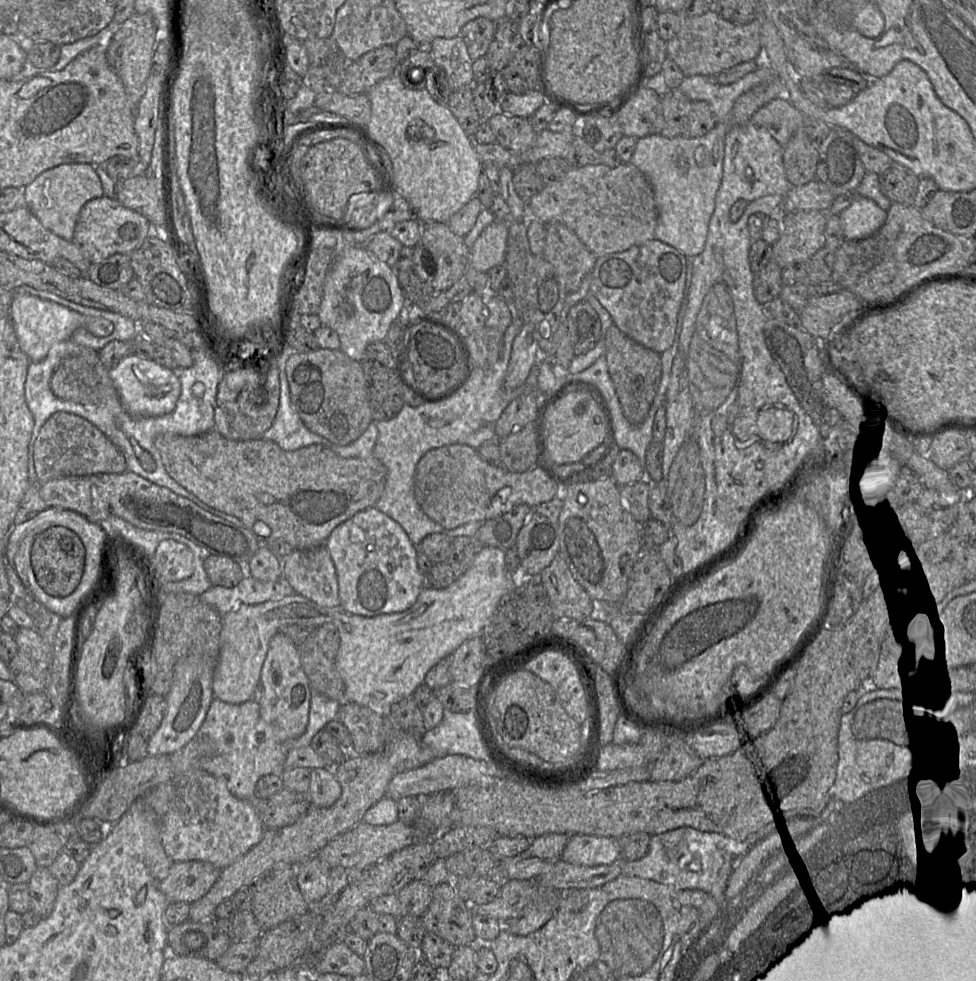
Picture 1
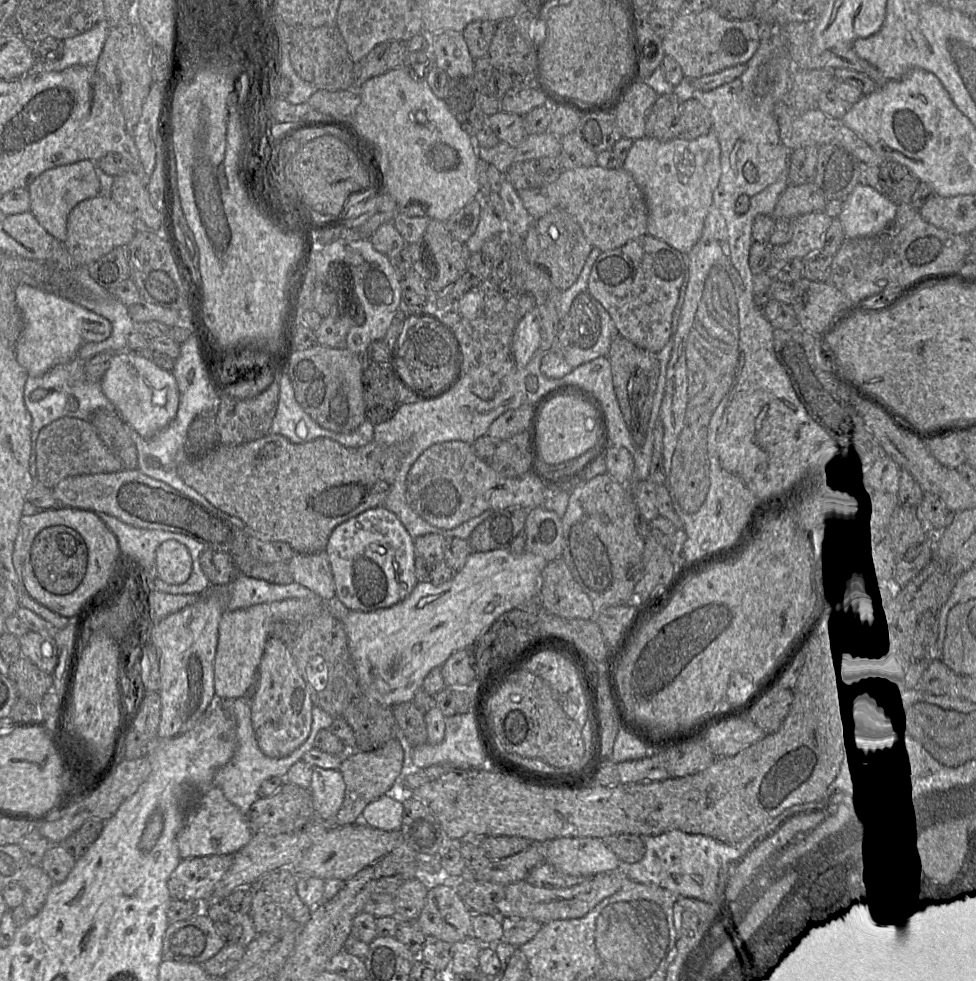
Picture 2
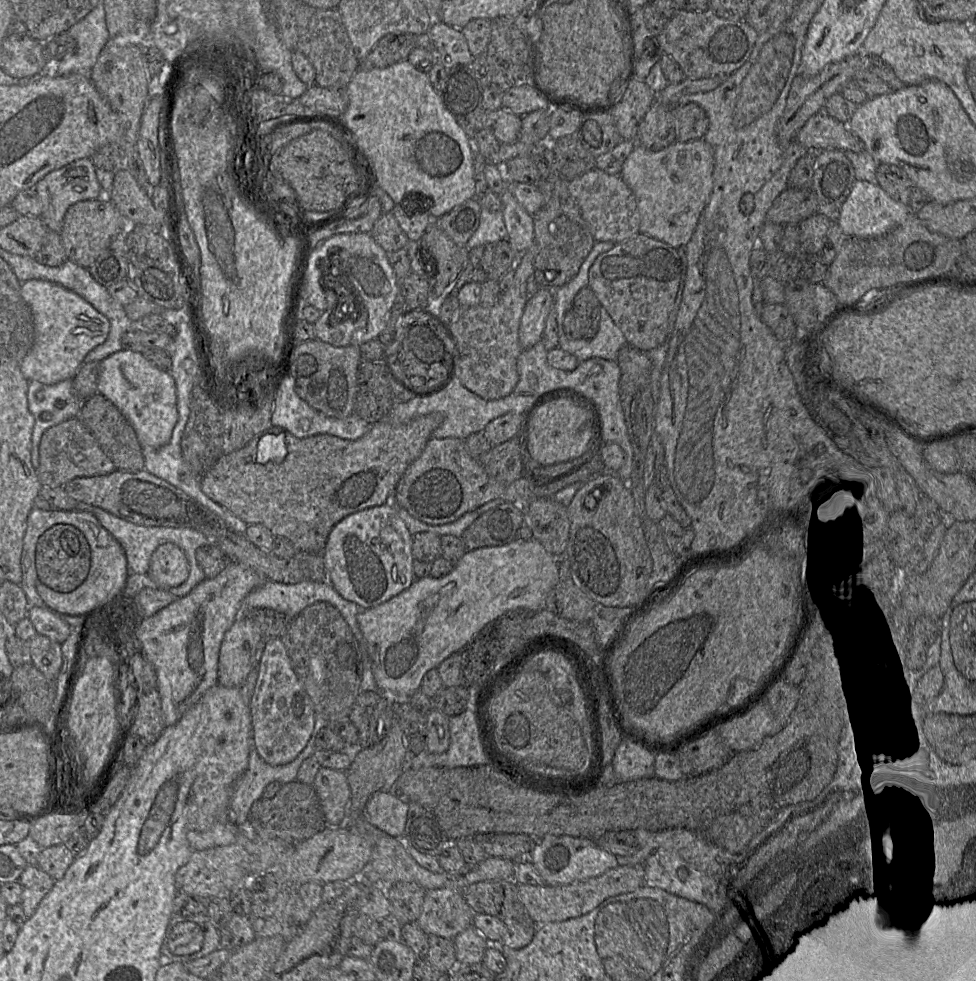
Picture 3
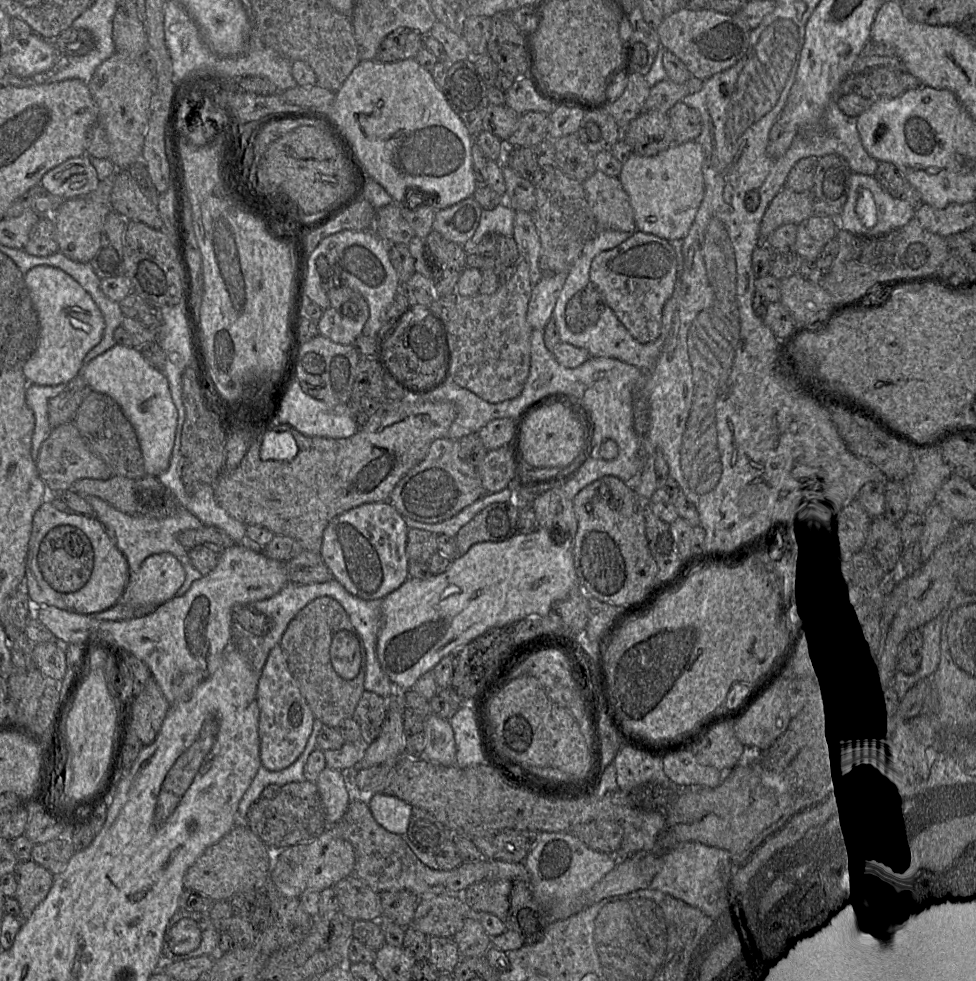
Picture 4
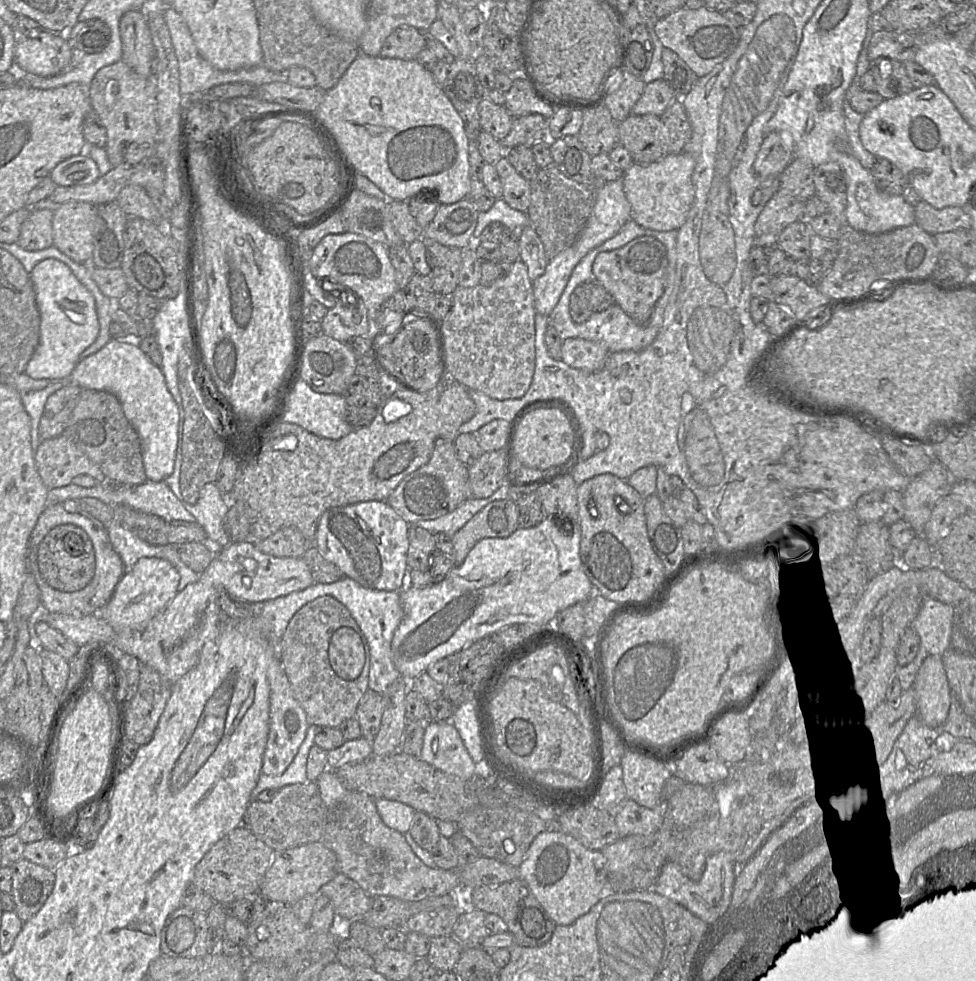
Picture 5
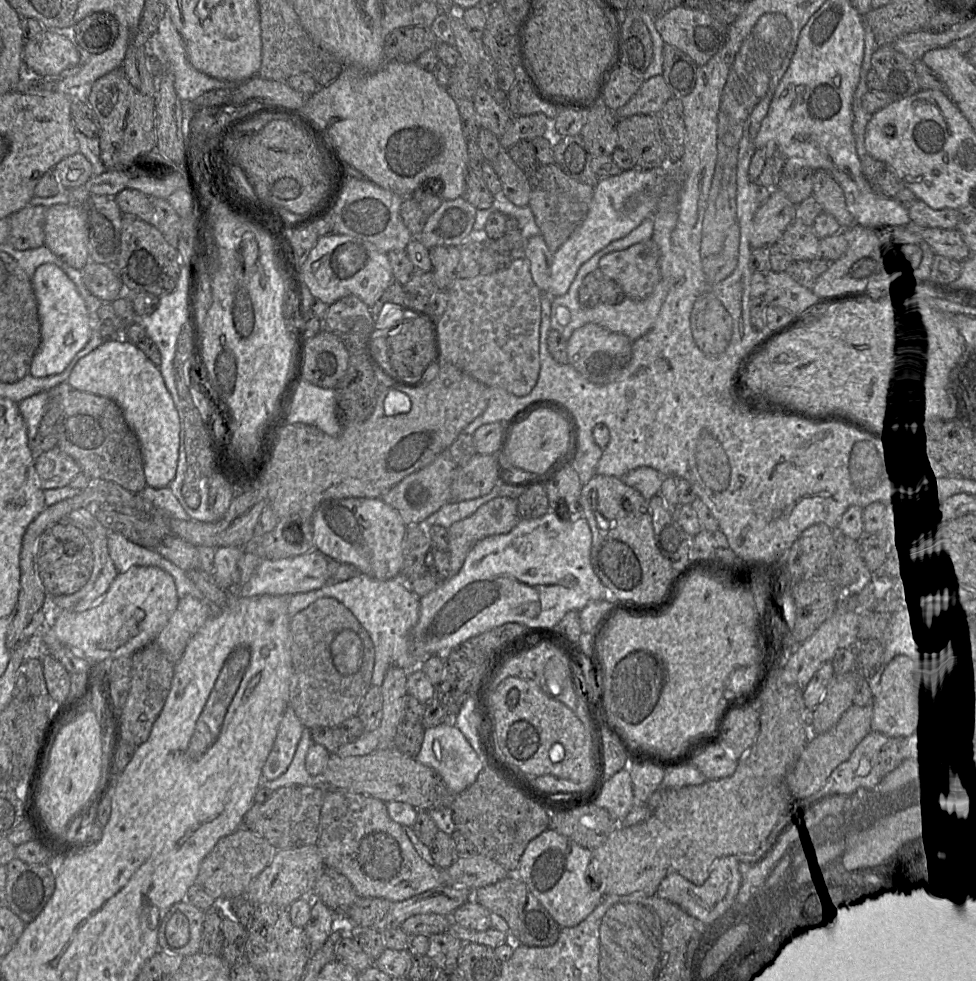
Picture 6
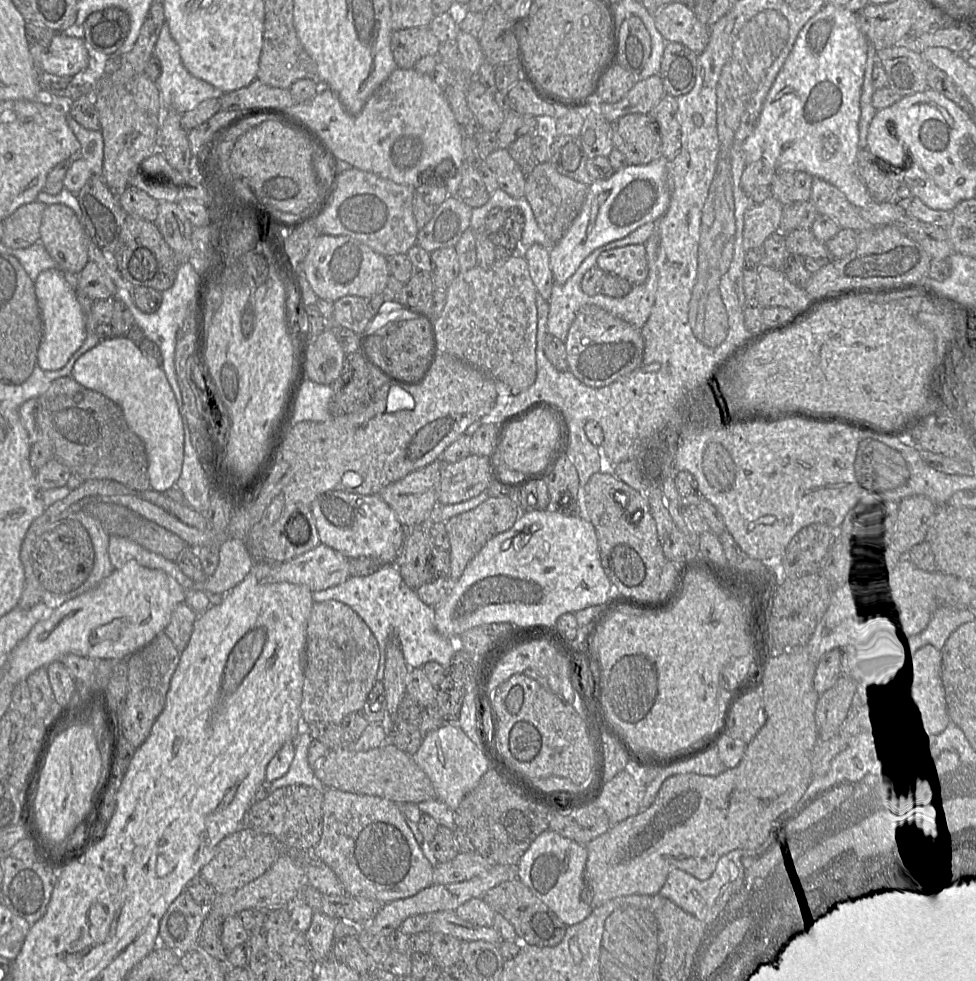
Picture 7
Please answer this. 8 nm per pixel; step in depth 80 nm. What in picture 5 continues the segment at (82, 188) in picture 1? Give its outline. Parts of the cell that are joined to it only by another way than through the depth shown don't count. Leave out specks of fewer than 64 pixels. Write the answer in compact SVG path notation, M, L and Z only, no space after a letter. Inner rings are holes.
M79 154L57 164L49 177L58 187L71 187L90 185L100 174L96 163L89 156Z

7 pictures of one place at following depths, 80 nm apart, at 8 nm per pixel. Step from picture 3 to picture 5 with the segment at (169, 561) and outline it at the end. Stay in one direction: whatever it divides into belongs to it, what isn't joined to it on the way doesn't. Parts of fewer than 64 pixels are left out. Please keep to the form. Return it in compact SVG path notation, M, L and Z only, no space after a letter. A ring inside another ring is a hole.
M143 557L131 570L126 570L110 600L93 614L116 629L143 629L176 596L179 582L179 572L169 561Z

